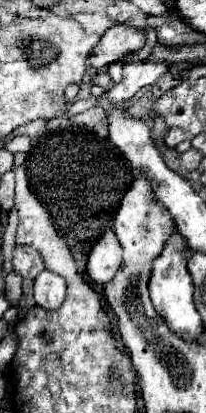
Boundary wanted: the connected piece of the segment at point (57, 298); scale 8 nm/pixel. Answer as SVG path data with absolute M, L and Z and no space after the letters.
M43 271L35 279L35 301L39 307L47 311L57 309L63 303L65 295L67 295L67 283L63 277L51 271Z

